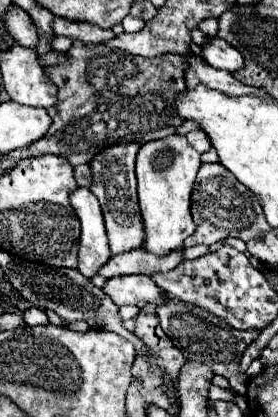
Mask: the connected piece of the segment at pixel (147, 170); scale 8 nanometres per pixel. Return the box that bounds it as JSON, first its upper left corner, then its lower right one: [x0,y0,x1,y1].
[137,134,201,254]

